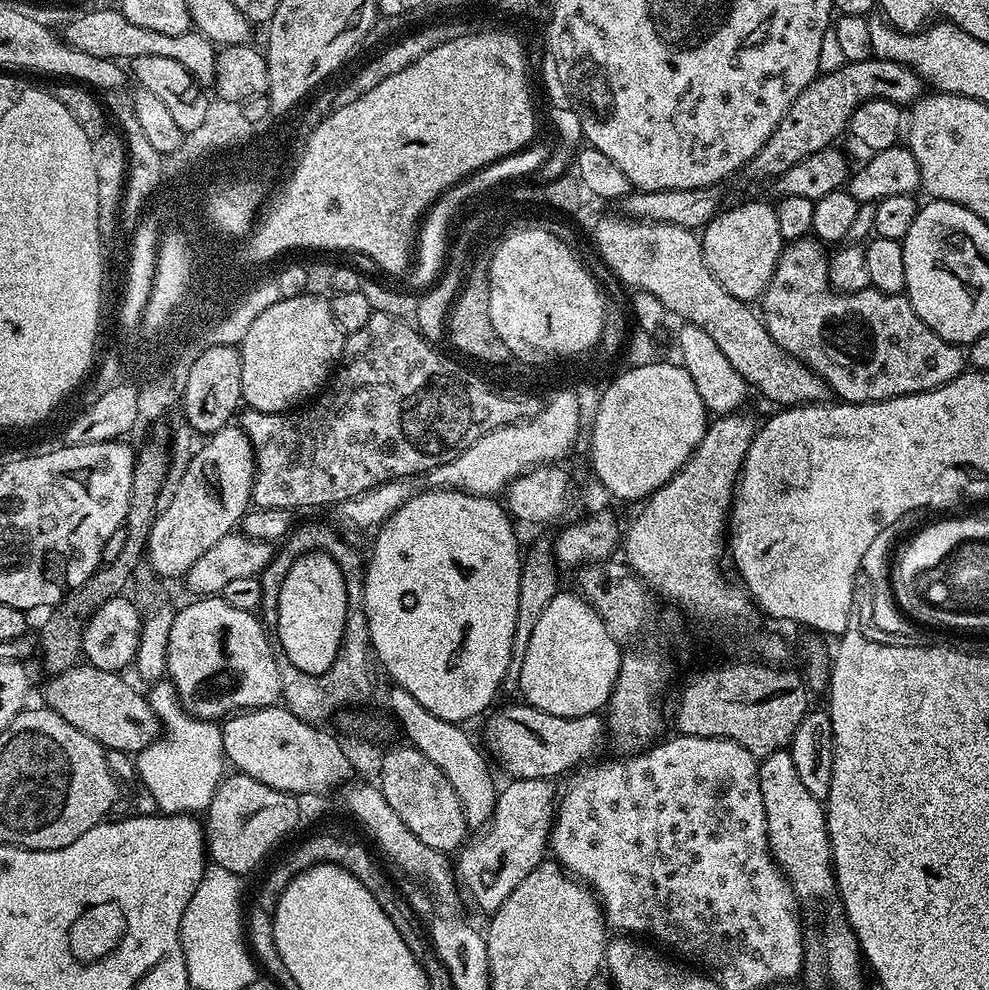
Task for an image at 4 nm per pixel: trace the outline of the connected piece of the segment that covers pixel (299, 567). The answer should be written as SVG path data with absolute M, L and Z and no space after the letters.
M315 551L297 558L282 582L276 613L278 622L274 625L274 636L276 632L280 639L279 651L282 656L284 651L283 659L311 676L330 670L344 643L348 613L346 582L332 555Z

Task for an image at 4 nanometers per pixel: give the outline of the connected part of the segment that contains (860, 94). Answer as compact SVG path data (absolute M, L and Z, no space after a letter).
M873 58L854 62L844 63L841 68L833 72L826 72L816 77L798 98L786 110L782 122L766 138L762 150L750 158L750 162L744 165L743 175L748 175L752 180L775 181L777 176L782 175L794 162L802 162L802 158L810 158L823 148L833 147L840 135L845 135L850 118L862 102L871 100L885 100L894 102L901 106L911 106L925 95L926 85L920 76L902 62L893 60L881 60Z

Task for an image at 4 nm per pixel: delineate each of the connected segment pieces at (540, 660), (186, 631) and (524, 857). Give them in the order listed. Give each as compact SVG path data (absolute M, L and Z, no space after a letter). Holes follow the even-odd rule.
M557 592L550 606L542 610L542 618L530 634L518 681L518 692L527 703L562 718L599 713L612 696L622 659L621 645L606 630L606 622L583 596L572 592Z
M219 595L196 598L191 602L193 604L175 613L170 626L166 673L167 679L176 687L176 697L185 712L200 720L220 722L249 708L273 707L281 699L280 664L274 648L272 653L268 645L265 625L253 613L237 610Z
M552 780L507 781L509 784L496 793L496 805L488 823L484 825L477 840L469 839L459 849L458 880L464 883L472 904L480 912L491 914L514 894L514 886L530 874L545 859L550 844L554 801L558 788ZM472 840L472 841L471 841ZM545 852L545 856L544 856Z

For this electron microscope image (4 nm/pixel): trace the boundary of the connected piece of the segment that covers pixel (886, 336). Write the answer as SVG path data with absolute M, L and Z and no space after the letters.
M803 238L794 240L784 245L784 251L780 253L776 269L772 275L771 282L766 286L762 297L762 305L764 304L764 312L762 311L762 319L766 330L769 331L770 337L778 346L794 355L802 358L804 363L808 365L818 375L823 376L825 383L833 393L837 392L839 399L844 402L867 402L869 400L889 400L895 396L909 396L915 392L929 392L935 388L940 388L944 384L950 383L954 378L958 378L961 372L966 368L966 352L959 344L951 344L946 342L938 334L934 334L934 330L930 330L930 326L926 326L926 322L922 322L922 318L918 318L918 314L914 314L914 306L910 306L907 295L886 294L879 292L877 288L871 286L863 288L860 292L837 292L832 287L832 283L828 281L828 262L829 253L826 252L825 245L815 238Z

